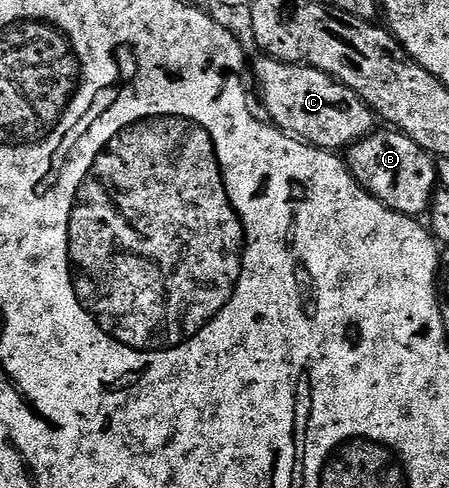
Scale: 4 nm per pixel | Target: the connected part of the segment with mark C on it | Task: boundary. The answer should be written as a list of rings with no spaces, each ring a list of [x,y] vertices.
[[[260,58],[256,64],[256,80],[260,83],[260,96],[271,121],[313,147],[338,152],[356,144],[375,129],[376,114],[367,101],[353,88],[317,68]]]

